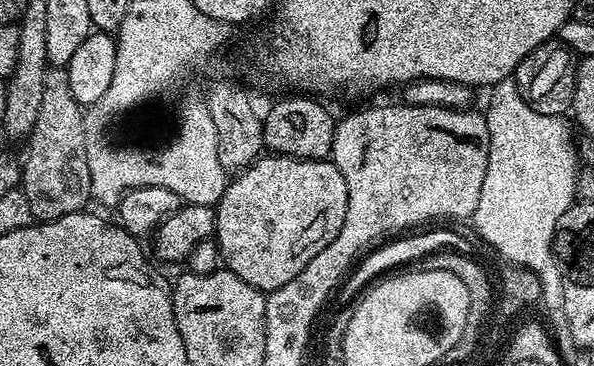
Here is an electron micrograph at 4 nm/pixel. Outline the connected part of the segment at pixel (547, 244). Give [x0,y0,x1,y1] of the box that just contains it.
[470,78,578,312]

